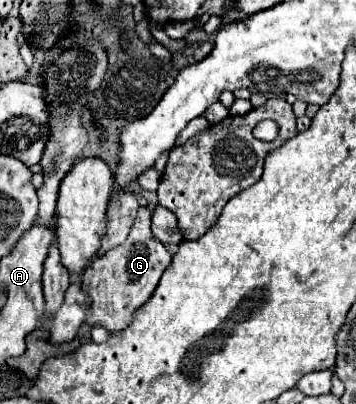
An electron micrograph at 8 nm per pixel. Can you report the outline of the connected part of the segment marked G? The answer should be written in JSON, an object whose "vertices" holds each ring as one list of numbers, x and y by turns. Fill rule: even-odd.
{"vertices":[[139,208,129,238,105,256,93,260,93,264,83,272,81,288,91,298,85,312,85,322,91,328,101,326,111,334,125,330,133,322,135,312,153,296,163,272,169,266,171,254,151,234,151,210]]}

